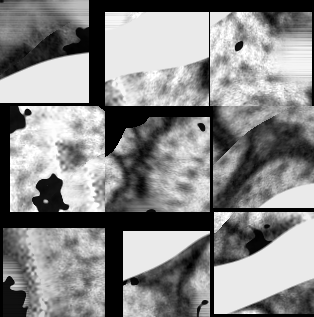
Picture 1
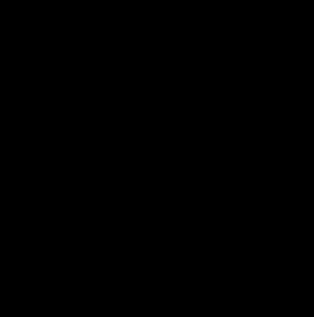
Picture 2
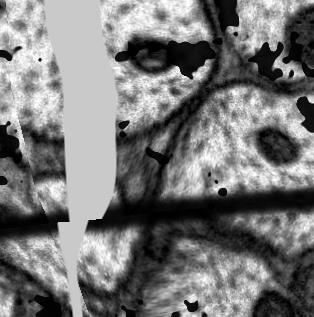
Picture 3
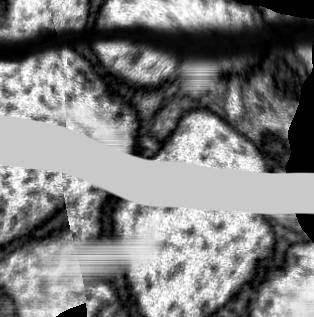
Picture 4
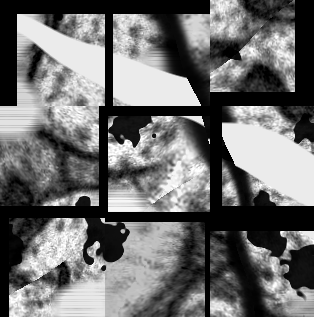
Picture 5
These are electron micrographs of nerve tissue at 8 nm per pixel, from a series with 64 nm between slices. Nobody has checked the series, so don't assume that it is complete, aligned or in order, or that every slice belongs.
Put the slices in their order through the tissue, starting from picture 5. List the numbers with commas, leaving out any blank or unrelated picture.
5, 1, 4, 3

